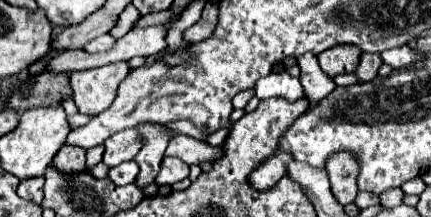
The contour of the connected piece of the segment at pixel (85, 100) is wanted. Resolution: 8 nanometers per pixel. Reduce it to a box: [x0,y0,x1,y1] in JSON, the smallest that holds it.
[70,62,128,116]

